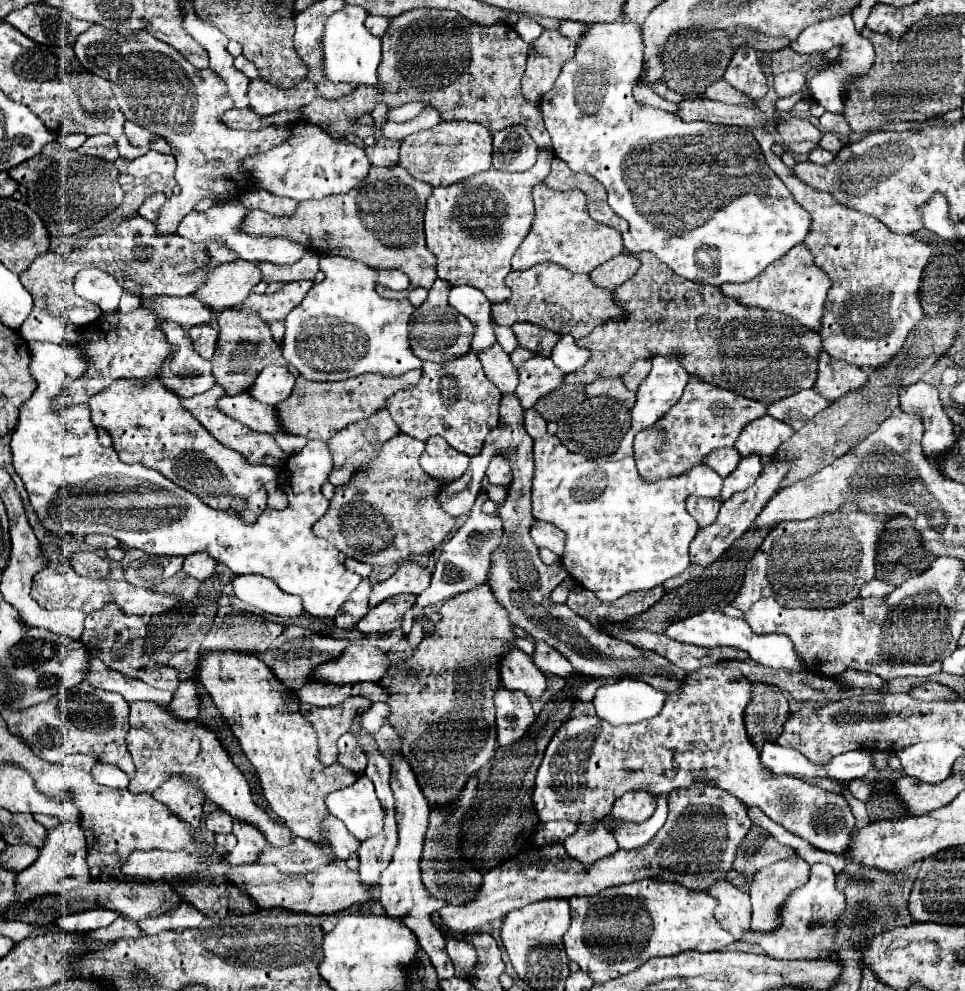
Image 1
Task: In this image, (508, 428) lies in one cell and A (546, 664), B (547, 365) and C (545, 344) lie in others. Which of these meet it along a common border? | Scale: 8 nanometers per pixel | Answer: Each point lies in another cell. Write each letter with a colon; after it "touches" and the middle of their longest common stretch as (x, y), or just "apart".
A: touches (560, 654)
B: touches (518, 401)
C: apart

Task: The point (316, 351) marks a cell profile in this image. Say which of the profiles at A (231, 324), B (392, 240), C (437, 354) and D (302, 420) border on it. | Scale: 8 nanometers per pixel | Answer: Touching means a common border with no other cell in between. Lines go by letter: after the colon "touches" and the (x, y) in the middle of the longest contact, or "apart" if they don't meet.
A: touches (284, 356)
B: touches (358, 260)
C: touches (409, 340)
D: touches (357, 376)

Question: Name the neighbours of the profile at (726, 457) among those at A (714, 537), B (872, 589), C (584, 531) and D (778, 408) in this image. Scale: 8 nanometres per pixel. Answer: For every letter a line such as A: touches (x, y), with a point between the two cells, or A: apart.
A: apart
B: apart
C: touches (713, 470)
D: apart

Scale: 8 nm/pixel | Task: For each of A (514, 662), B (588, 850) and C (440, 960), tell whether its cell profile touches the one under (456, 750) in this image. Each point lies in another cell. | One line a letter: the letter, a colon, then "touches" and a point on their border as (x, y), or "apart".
A: touches (500, 673)
B: apart
C: touches (416, 780)

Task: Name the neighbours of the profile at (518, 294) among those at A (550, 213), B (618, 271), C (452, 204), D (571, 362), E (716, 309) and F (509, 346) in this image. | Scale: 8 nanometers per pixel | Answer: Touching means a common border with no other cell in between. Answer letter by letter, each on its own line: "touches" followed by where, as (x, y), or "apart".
A: touches (551, 262)
B: touches (596, 284)
C: touches (507, 287)
D: touches (569, 334)
E: touches (608, 319)
F: touches (501, 324)

